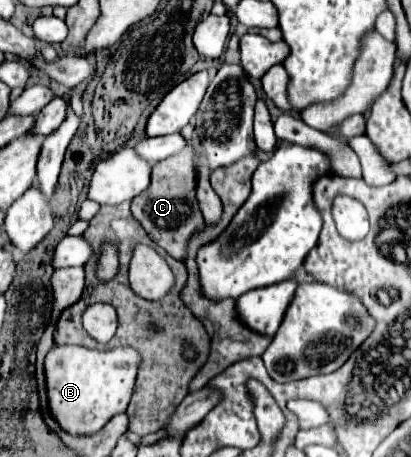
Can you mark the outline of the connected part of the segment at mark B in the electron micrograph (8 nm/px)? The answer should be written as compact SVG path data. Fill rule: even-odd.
M56 346L44 358L48 408L62 430L72 436L92 436L112 416L126 412L136 372L138 352L128 346L112 350L88 350L80 346Z

